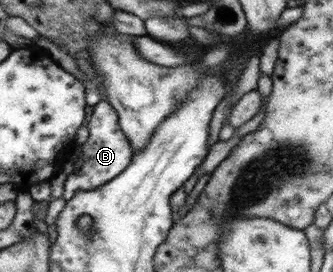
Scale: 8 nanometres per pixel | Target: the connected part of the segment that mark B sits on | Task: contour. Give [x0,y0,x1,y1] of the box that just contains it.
[63,101,134,201]

